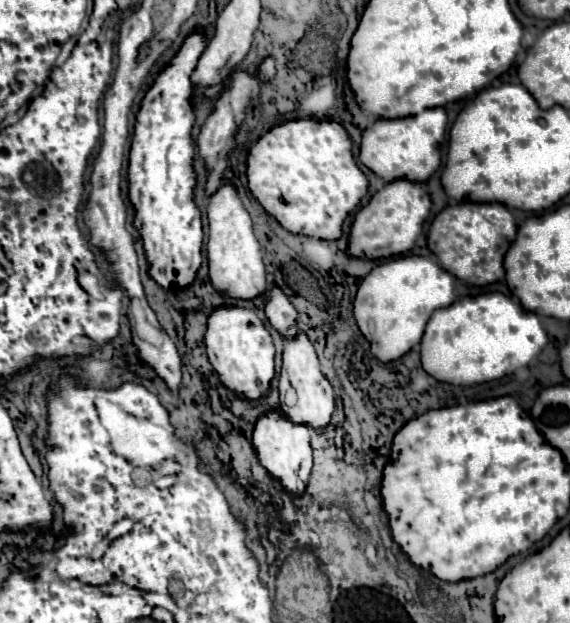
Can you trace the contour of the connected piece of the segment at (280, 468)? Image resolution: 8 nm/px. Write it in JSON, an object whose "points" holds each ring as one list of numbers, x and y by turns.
{"points":[[272,410,266,416,260,416,254,428,254,452,258,462,268,472,270,478,278,480,282,490,292,496,302,496,312,470,312,450,310,450,310,428,308,426,294,426,282,410]]}

